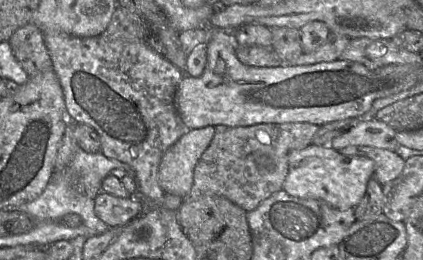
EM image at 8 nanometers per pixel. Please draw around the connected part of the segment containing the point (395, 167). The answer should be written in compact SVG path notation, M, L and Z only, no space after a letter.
M347 146L339 152L372 159L375 162L374 177L381 185L396 179L404 169L405 160L395 151L370 146Z

